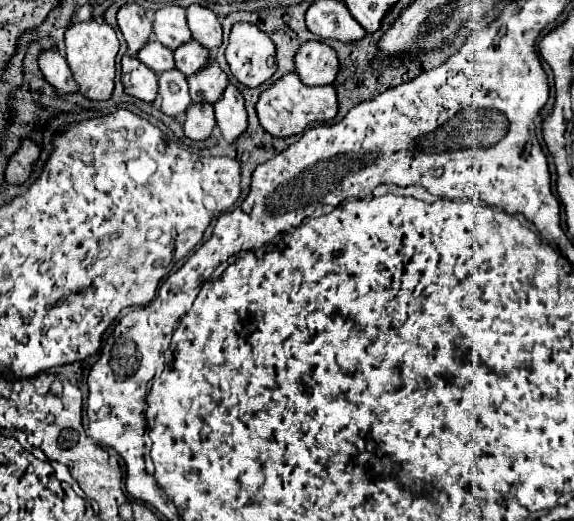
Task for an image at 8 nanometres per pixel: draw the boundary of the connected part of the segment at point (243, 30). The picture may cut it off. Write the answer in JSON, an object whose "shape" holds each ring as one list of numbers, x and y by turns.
{"shape":[[235,23,231,27,225,59,231,73,247,87,259,87,275,73,275,45,253,23]]}

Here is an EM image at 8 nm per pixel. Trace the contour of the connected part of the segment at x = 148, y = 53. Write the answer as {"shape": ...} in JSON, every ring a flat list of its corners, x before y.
{"shape":[[153,39,139,49,137,59,143,61,143,63,145,63,149,69,153,69,157,75,161,75,163,71,175,67,173,51,167,49,167,47,163,47,163,43,153,41]]}

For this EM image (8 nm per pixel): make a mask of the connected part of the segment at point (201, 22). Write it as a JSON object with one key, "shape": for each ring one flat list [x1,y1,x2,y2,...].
{"shape":[[189,5,187,7,187,21,191,35,207,49,221,47,221,23,217,15,203,7,203,5]]}

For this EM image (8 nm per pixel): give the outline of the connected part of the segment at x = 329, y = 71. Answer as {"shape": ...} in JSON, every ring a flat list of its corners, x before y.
{"shape":[[305,41,295,53,295,71,305,85,333,83,339,69,335,51,323,41]]}

